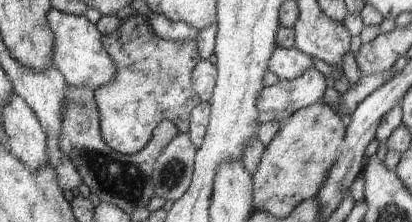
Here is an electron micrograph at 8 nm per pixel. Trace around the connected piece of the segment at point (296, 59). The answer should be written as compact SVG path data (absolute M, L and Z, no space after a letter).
M274 47L267 64L267 70L279 79L294 80L302 76L310 67L314 67L312 57L300 52L296 47Z

